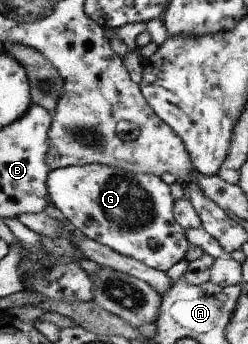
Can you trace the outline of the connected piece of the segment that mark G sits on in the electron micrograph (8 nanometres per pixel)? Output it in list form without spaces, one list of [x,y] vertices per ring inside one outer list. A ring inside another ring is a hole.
[[[91,163],[52,170],[46,185],[50,201],[87,238],[158,271],[167,272],[185,258],[190,244],[175,220],[169,185],[158,176]]]

